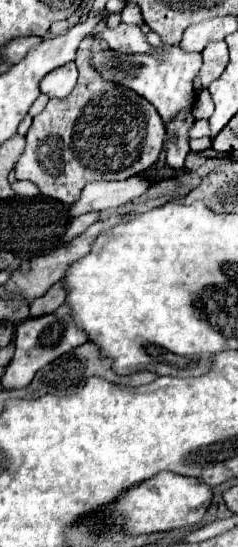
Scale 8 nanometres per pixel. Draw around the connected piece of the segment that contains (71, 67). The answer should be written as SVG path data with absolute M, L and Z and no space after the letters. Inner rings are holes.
M69 62L56 68L56 70L52 70L50 74L46 74L46 78L42 78L40 92L46 94L50 99L62 99L72 92L76 82L77 67L75 62Z

